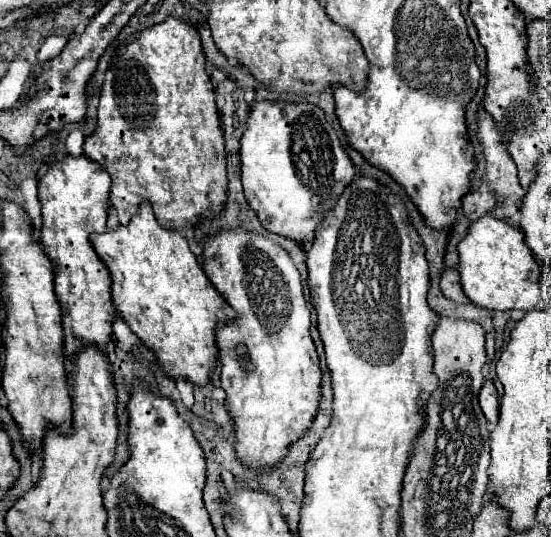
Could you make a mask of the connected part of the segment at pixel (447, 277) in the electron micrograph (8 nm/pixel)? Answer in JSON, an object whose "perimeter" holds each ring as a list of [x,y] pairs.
{"perimeter":[[[445,267],[441,275],[441,291],[447,299],[457,303],[469,303],[459,285],[459,267]]]}

